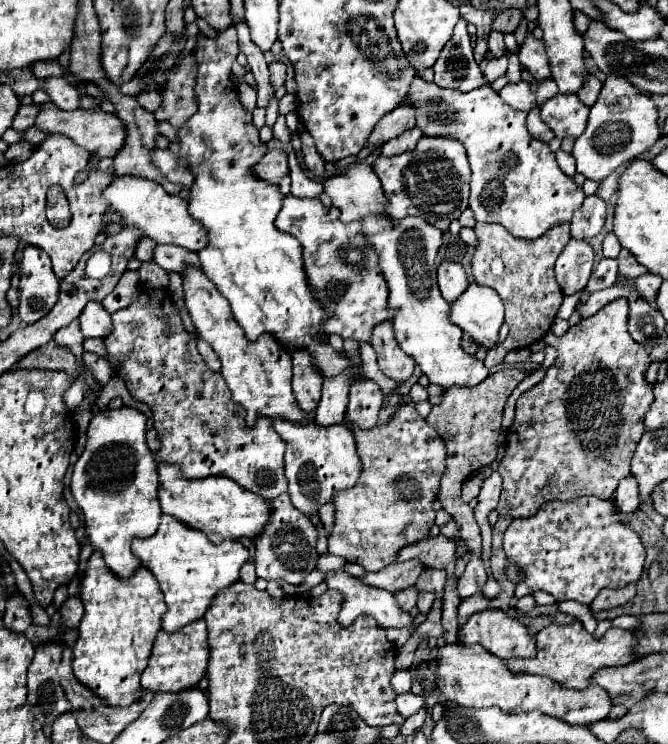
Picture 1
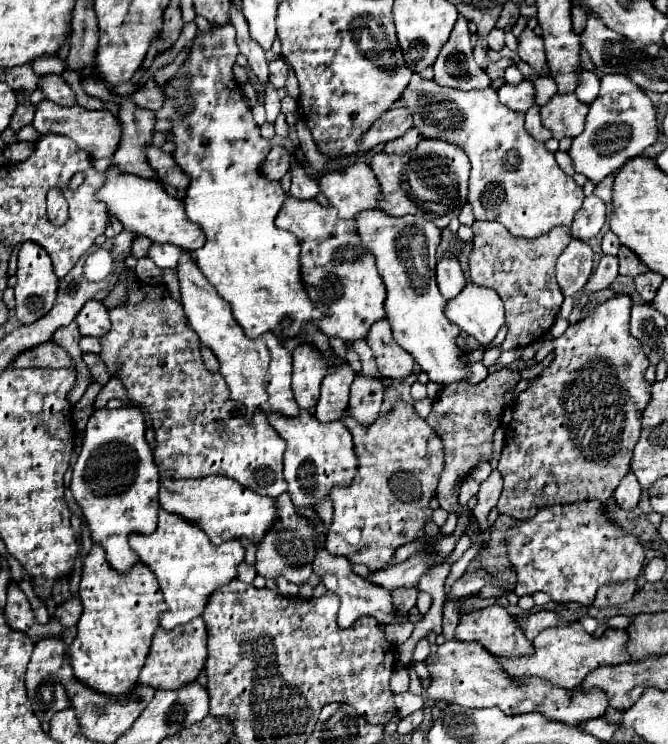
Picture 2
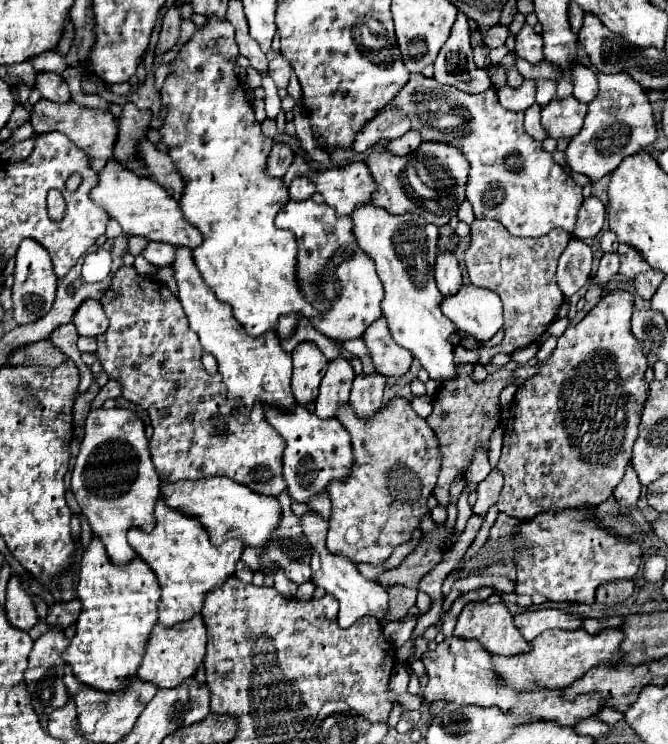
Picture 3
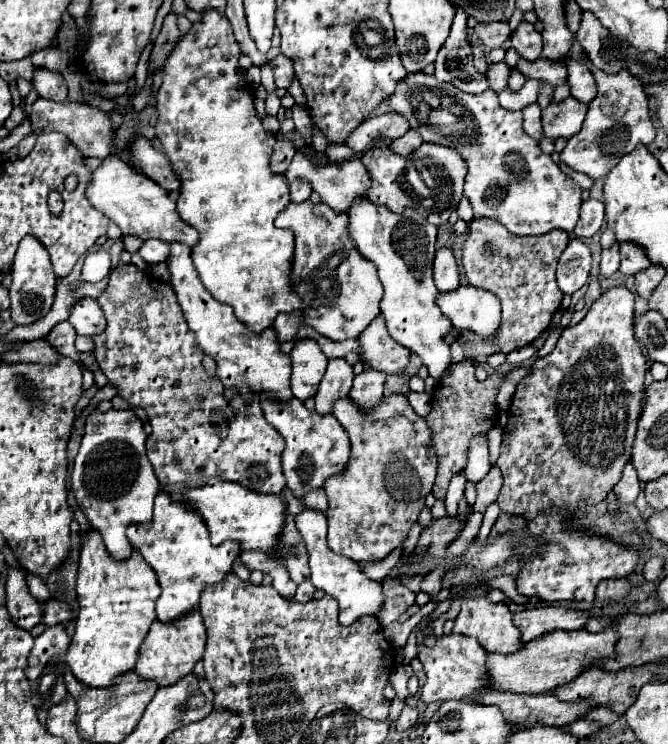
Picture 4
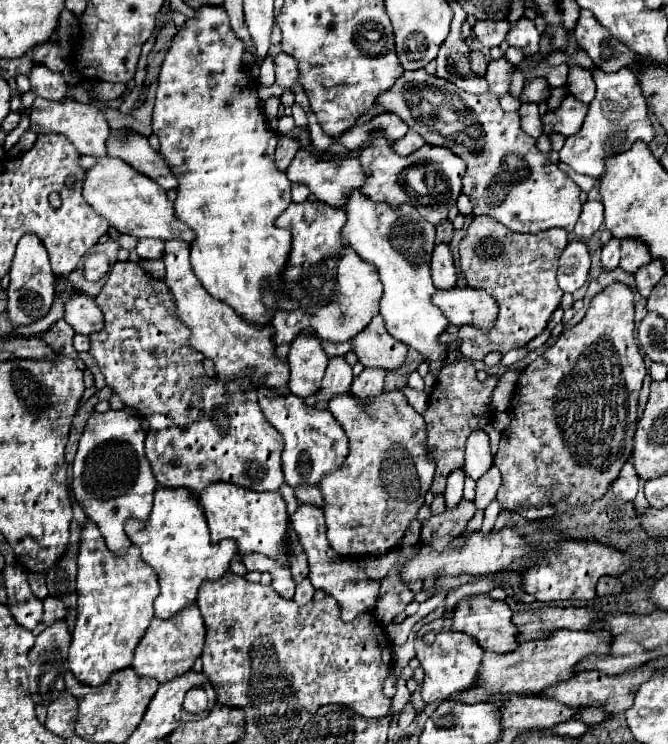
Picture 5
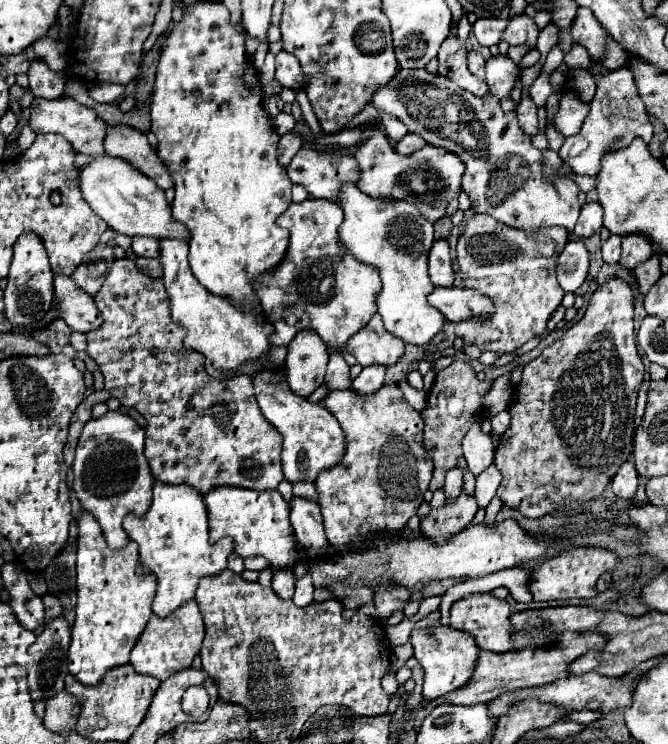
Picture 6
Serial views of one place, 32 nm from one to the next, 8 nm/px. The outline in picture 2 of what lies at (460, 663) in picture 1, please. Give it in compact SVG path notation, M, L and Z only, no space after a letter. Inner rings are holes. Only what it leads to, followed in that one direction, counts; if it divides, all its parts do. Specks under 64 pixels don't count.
M448 640L438 646L434 656L428 656L426 666L432 674L432 684L428 686L428 696L432 700L446 700L448 704L458 704L463 708L489 708L498 706L506 714L526 714L540 712L552 720L578 726L582 722L602 718L606 714L608 698L600 688L590 690L566 690L548 684L548 680L530 678L530 680L514 680L510 678L498 664L496 656L486 652L476 642L460 642Z

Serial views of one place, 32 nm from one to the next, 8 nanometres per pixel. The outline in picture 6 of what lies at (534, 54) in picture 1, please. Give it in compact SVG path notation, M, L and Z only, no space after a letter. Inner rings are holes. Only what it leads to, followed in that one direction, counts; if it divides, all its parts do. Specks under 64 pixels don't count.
M520 14L508 22L508 28L504 30L504 40L510 46L522 46L524 44L530 50L534 50L536 40L538 40L538 28L536 28L532 18L528 18L526 14Z

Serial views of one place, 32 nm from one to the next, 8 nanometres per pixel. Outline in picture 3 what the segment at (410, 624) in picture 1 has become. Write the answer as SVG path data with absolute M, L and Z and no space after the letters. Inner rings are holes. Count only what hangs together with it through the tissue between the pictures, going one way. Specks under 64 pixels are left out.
M306 514L306 516L302 516L302 526L304 526L308 542L314 548L312 562L310 562L310 566L312 566L312 580L314 580L316 586L324 588L328 594L338 598L338 602L340 602L340 612L338 612L340 628L352 626L362 616L374 616L374 618L378 618L382 622L384 616L386 616L386 610L388 610L388 592L386 592L386 588L376 584L374 580L366 580L356 570L356 564L352 564L348 558L336 556L336 554L328 552L328 548L326 548L328 522L322 516Z

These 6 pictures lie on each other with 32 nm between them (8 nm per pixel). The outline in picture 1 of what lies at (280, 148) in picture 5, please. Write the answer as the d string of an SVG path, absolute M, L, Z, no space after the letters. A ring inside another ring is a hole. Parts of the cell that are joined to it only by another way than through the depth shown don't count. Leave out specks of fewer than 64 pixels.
M278 148L270 150L254 166L254 176L258 176L260 180L266 180L270 184L278 184L286 174L288 174L288 156L286 156L286 152L278 150Z

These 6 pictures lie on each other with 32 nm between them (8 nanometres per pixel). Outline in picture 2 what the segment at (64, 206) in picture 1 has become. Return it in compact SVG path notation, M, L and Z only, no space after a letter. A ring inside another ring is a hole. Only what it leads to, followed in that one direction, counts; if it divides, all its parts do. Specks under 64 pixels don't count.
M58 188L48 192L48 218L54 224L64 224L64 220L68 220L68 202Z

